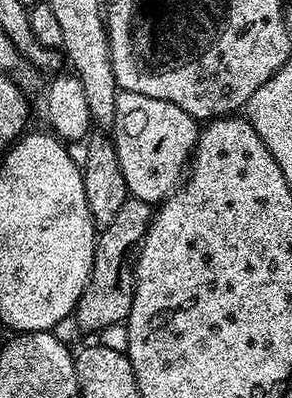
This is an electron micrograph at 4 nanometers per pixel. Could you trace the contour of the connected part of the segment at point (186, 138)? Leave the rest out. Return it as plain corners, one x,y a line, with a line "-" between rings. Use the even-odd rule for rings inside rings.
121,90
115,100
115,124
111,137
130,195
150,204
164,202
186,177
198,133
198,119
183,112
179,104

